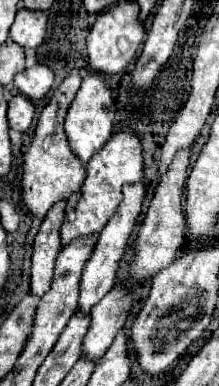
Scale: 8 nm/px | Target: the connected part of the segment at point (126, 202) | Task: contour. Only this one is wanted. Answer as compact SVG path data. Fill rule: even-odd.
M138 181L134 185L126 185L124 189L124 197L122 197L122 205L118 205L114 217L106 223L106 229L102 229L100 237L98 237L98 243L94 247L94 253L90 257L90 261L86 263L84 267L84 273L82 273L82 283L80 283L80 299L78 299L78 309L82 309L84 313L88 313L108 291L110 287L114 285L116 281L116 275L118 275L118 267L120 267L120 261L124 257L124 251L128 249L130 245L130 235L134 231L134 225L138 223L138 217L142 213L142 201L146 197L146 181Z

